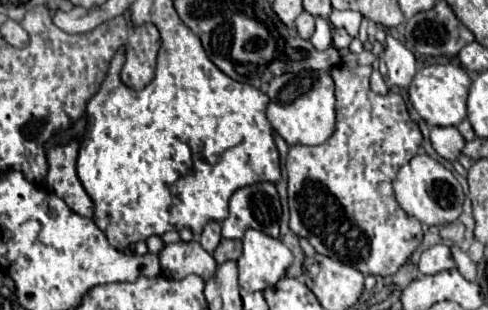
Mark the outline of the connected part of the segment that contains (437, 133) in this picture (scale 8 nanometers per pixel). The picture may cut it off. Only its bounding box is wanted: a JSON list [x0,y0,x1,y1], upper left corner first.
[430,127,466,161]

